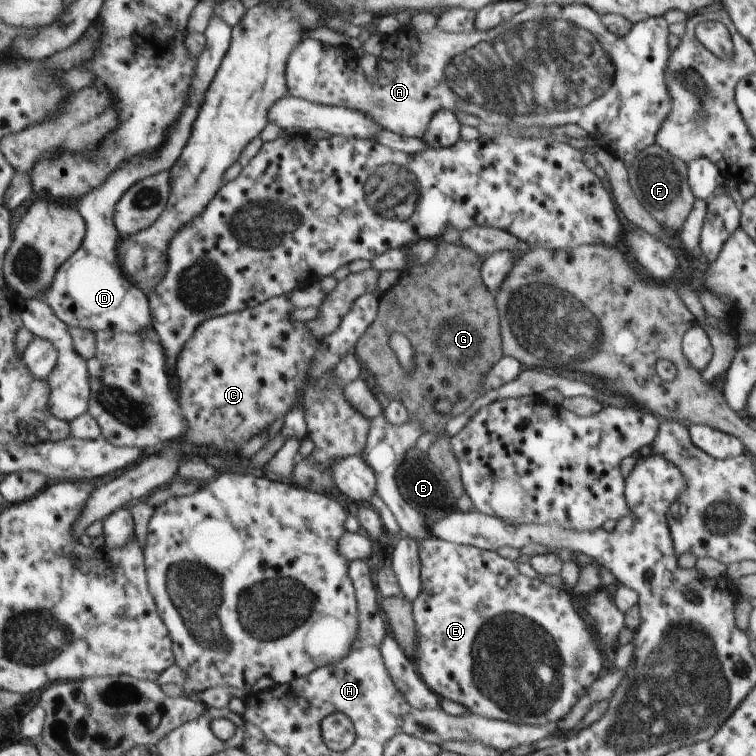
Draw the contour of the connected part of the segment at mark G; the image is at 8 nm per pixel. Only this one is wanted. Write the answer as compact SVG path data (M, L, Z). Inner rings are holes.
M439 240L436 257L430 265L403 269L399 272L399 283L379 294L376 317L357 339L353 348L359 364L365 364L365 368L381 382L383 394L390 399L398 400L406 408L411 420L420 423L422 433L434 436L426 450L429 462L441 472L455 498L464 493L464 487L460 480L459 461L450 445L451 437L444 433L443 428L452 417L469 412L469 408L477 404L477 397L486 391L481 388L484 376L503 355L495 294L485 288L484 278L481 276L485 257L479 256L460 243L445 244L445 241ZM385 330L407 330L409 334L415 334L412 336L414 340L410 340L414 352L414 369L410 373L406 373L399 364L397 340L392 340L389 346L389 340L385 340ZM439 397L447 397L452 402L452 411L445 416L434 410L435 401Z

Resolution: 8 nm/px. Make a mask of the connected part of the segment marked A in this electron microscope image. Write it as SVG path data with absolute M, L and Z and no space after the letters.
M573 3L572 5L565 5L565 6L556 5L556 4L548 4L548 5L533 4L533 5L526 5L526 7L521 12L518 12L517 14L515 14L515 16L512 16L511 18L509 18L509 20L506 20L505 22L502 22L500 25L497 25L496 27L493 27L492 29L489 29L488 31L485 32L479 32L473 30L471 33L468 32L450 33L441 30L437 26L433 27L431 30L419 32L413 30L413 28L409 26L401 27L395 33L381 36L382 50L381 50L381 54L379 56L376 56L376 65L374 66L375 78L373 78L372 80L365 78L358 64L355 66L355 68L353 68L353 70L351 70L351 52L353 52L351 48L347 48L347 50L343 50L342 52L340 50L341 45L327 45L321 41L312 39L311 37L305 37L303 40L301 40L299 44L296 44L296 47L293 48L292 50L292 54L289 55L288 70L286 72L286 77L288 80L288 92L294 97L302 98L320 105L345 107L348 109L353 109L362 112L363 114L369 115L380 126L381 129L390 130L391 132L397 133L399 136L413 137L416 139L420 138L422 132L426 129L426 123L429 122L433 114L435 114L437 111L440 111L441 109L445 109L453 112L453 109L456 108L457 110L462 110L463 112L467 112L467 114L473 114L473 116L477 116L480 122L487 123L490 125L495 125L495 126L501 126L505 128L510 128L510 126L547 126L547 128L549 128L549 126L559 126L559 125L567 125L567 124L577 125L583 128L583 130L585 130L587 136L593 139L595 144L601 146L606 151L609 151L611 152L611 154L617 156L617 158L622 163L627 163L635 159L636 156L639 155L640 152L645 147L648 147L649 145L652 145L655 142L656 132L659 130L660 124L664 122L665 118L667 118L667 114L671 106L670 98L666 89L666 82L664 81L665 80L664 76L666 74L665 72L666 62L668 61L670 55L669 48L667 47L667 35L669 33L668 32L669 24L662 16L648 18L647 20L641 21L639 23L632 23L631 29L627 31L623 36L615 36L614 34L609 33L609 31L603 26L603 23L599 20L600 20L599 14L593 12L593 10L591 10L588 6L585 5L578 5L575 3Z

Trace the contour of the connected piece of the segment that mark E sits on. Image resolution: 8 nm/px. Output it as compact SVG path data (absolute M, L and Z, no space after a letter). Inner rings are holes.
M435 538L425 539L417 544L422 588L415 600L410 602L414 622L414 653L412 655L417 665L417 672L420 672L425 684L428 684L429 688L437 693L437 696L457 702L465 707L467 713L486 719L535 726L545 723L555 724L563 719L579 702L580 696L583 696L584 692L596 682L597 674L601 670L599 650L595 642L591 640L591 632L581 620L581 616L577 618L577 612L571 606L571 598L565 592L555 590L554 587L543 583L541 578L529 579L519 574L515 562L502 558L495 551L486 551L469 545L455 545L452 542Z

